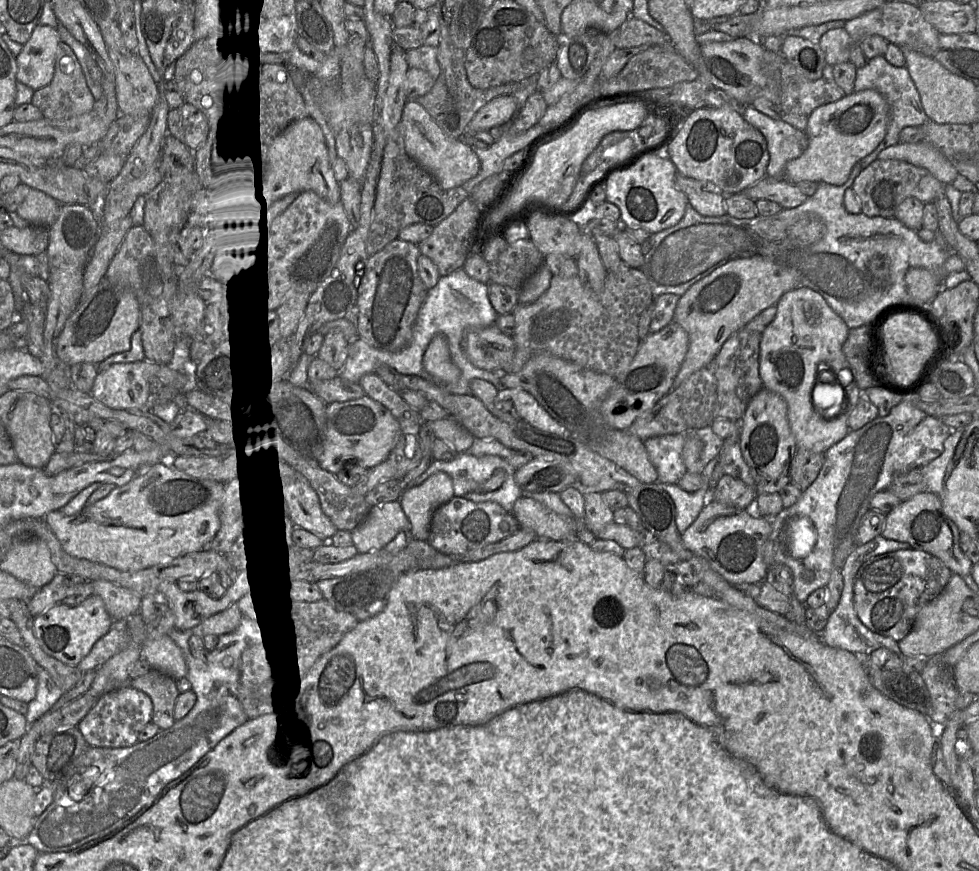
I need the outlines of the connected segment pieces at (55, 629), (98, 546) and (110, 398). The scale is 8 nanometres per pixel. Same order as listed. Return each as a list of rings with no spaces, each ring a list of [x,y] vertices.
[[[91,595],[76,606],[56,605],[36,616],[33,633],[45,653],[67,665],[77,666],[93,645],[109,631],[112,622],[102,598]]]
[[[161,462],[125,485],[116,486],[105,498],[87,506],[78,514],[68,516],[55,510],[47,513],[44,520],[69,555],[121,571],[135,572],[201,551],[219,531],[218,513],[223,494],[224,483],[197,478],[176,469],[168,462]]]
[[[147,360],[112,364],[99,370],[91,393],[112,409],[143,410],[152,397],[150,378],[159,368],[160,365]]]

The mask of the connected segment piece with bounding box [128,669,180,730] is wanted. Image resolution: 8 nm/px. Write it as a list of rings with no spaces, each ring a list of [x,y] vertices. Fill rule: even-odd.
[[[151,669],[147,674],[130,679],[129,685],[147,694],[153,703],[152,723],[160,729],[168,729],[175,723],[174,707],[180,694],[175,679]]]

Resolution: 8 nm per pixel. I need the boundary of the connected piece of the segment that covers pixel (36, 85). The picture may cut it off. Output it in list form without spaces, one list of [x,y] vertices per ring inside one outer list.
[[[38,24],[16,56],[17,81],[34,91],[47,86],[55,73],[56,53],[60,41],[56,28]]]

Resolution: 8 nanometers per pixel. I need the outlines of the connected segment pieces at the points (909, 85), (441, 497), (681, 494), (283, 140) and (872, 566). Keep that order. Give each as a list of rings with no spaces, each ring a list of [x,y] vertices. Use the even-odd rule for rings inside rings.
[[[876,56],[856,72],[854,92],[863,90],[877,91],[889,105],[889,121],[884,140],[869,155],[862,158],[862,170],[877,160],[879,153],[887,147],[899,143],[900,131],[905,127],[922,126],[929,121],[920,100],[919,93],[906,67],[895,67],[891,65],[883,56]]]
[[[437,472],[420,486],[403,491],[398,500],[411,525],[410,537],[427,540],[433,513],[454,496],[452,479],[445,472]]]
[[[657,483],[673,499],[676,509],[676,525],[679,532],[683,533],[697,518],[708,501],[711,492],[705,489],[688,492],[677,483]]]
[[[310,116],[291,122],[273,141],[261,200],[271,203],[290,193],[314,191],[331,204],[339,202],[339,183],[328,157],[326,140],[319,124]]]
[[[919,549],[883,553],[866,560],[854,581],[854,609],[871,631],[899,642],[912,629],[923,606],[945,588],[953,572],[936,556]]]

